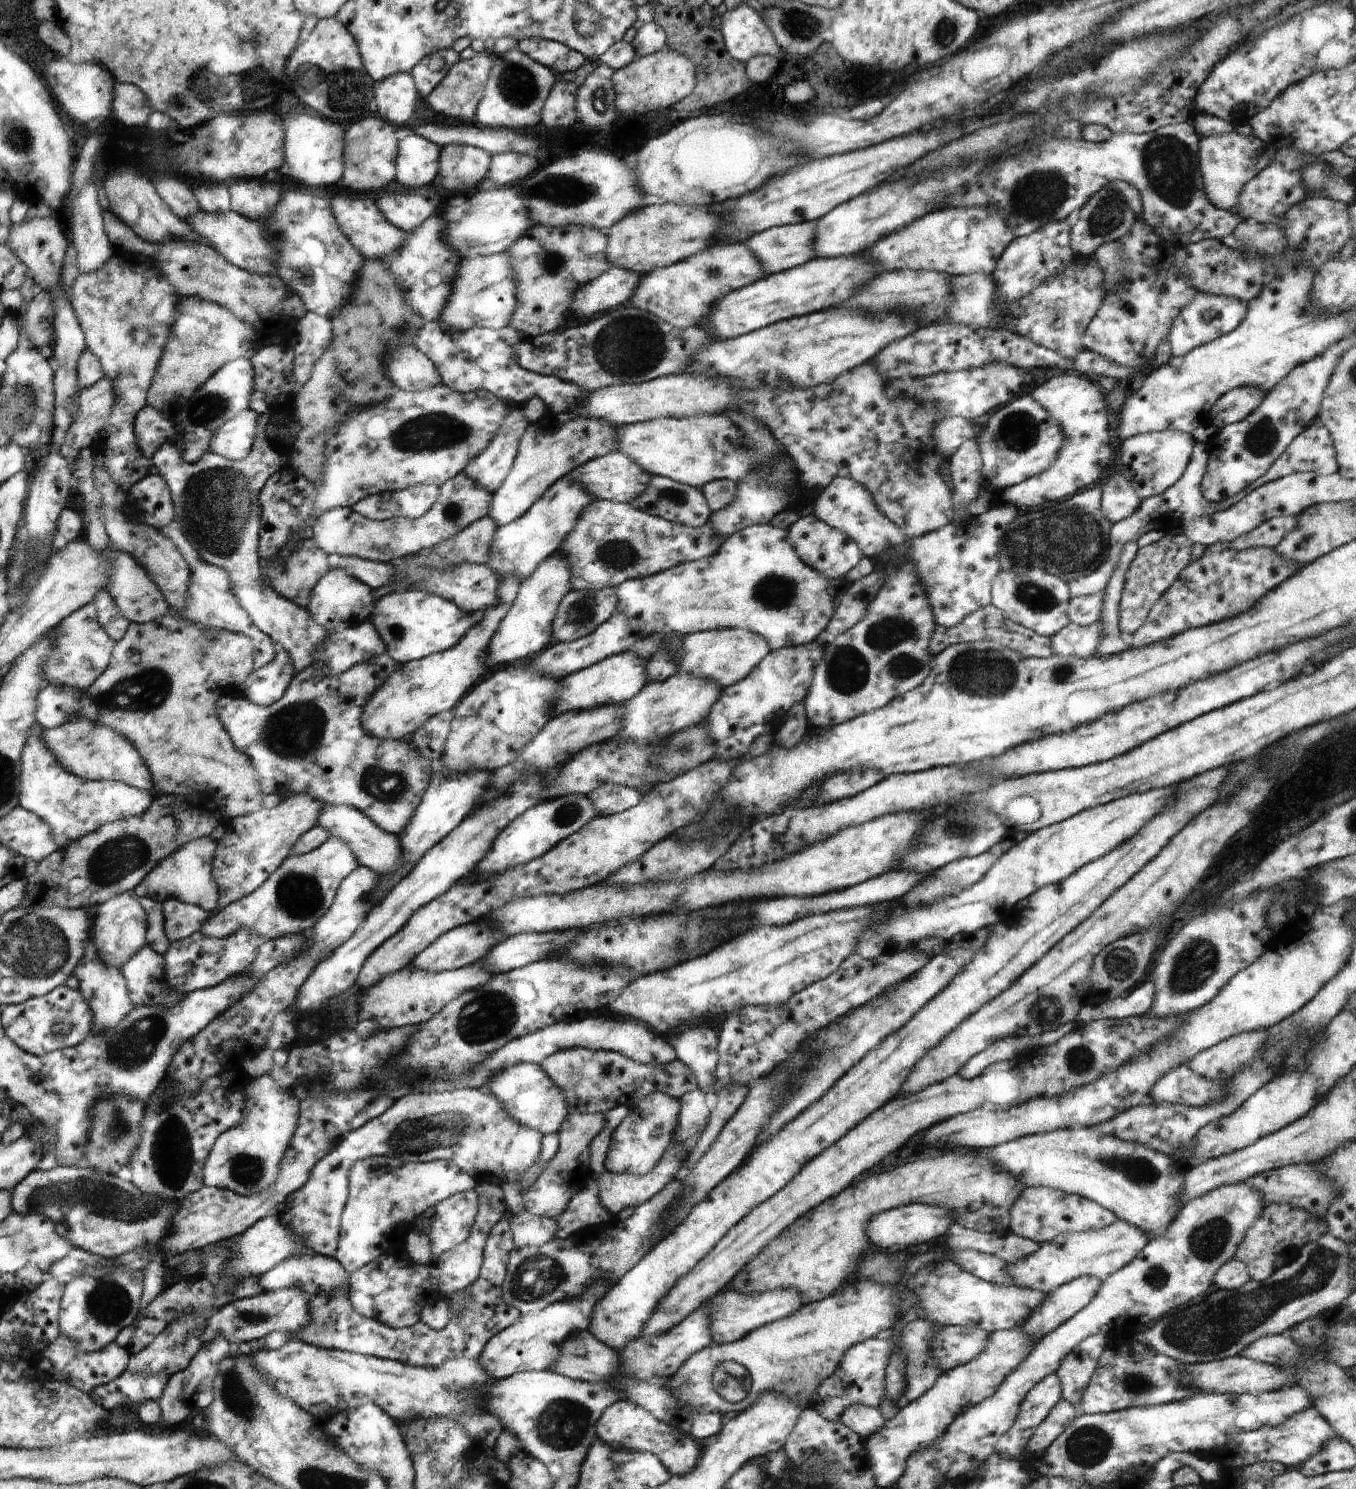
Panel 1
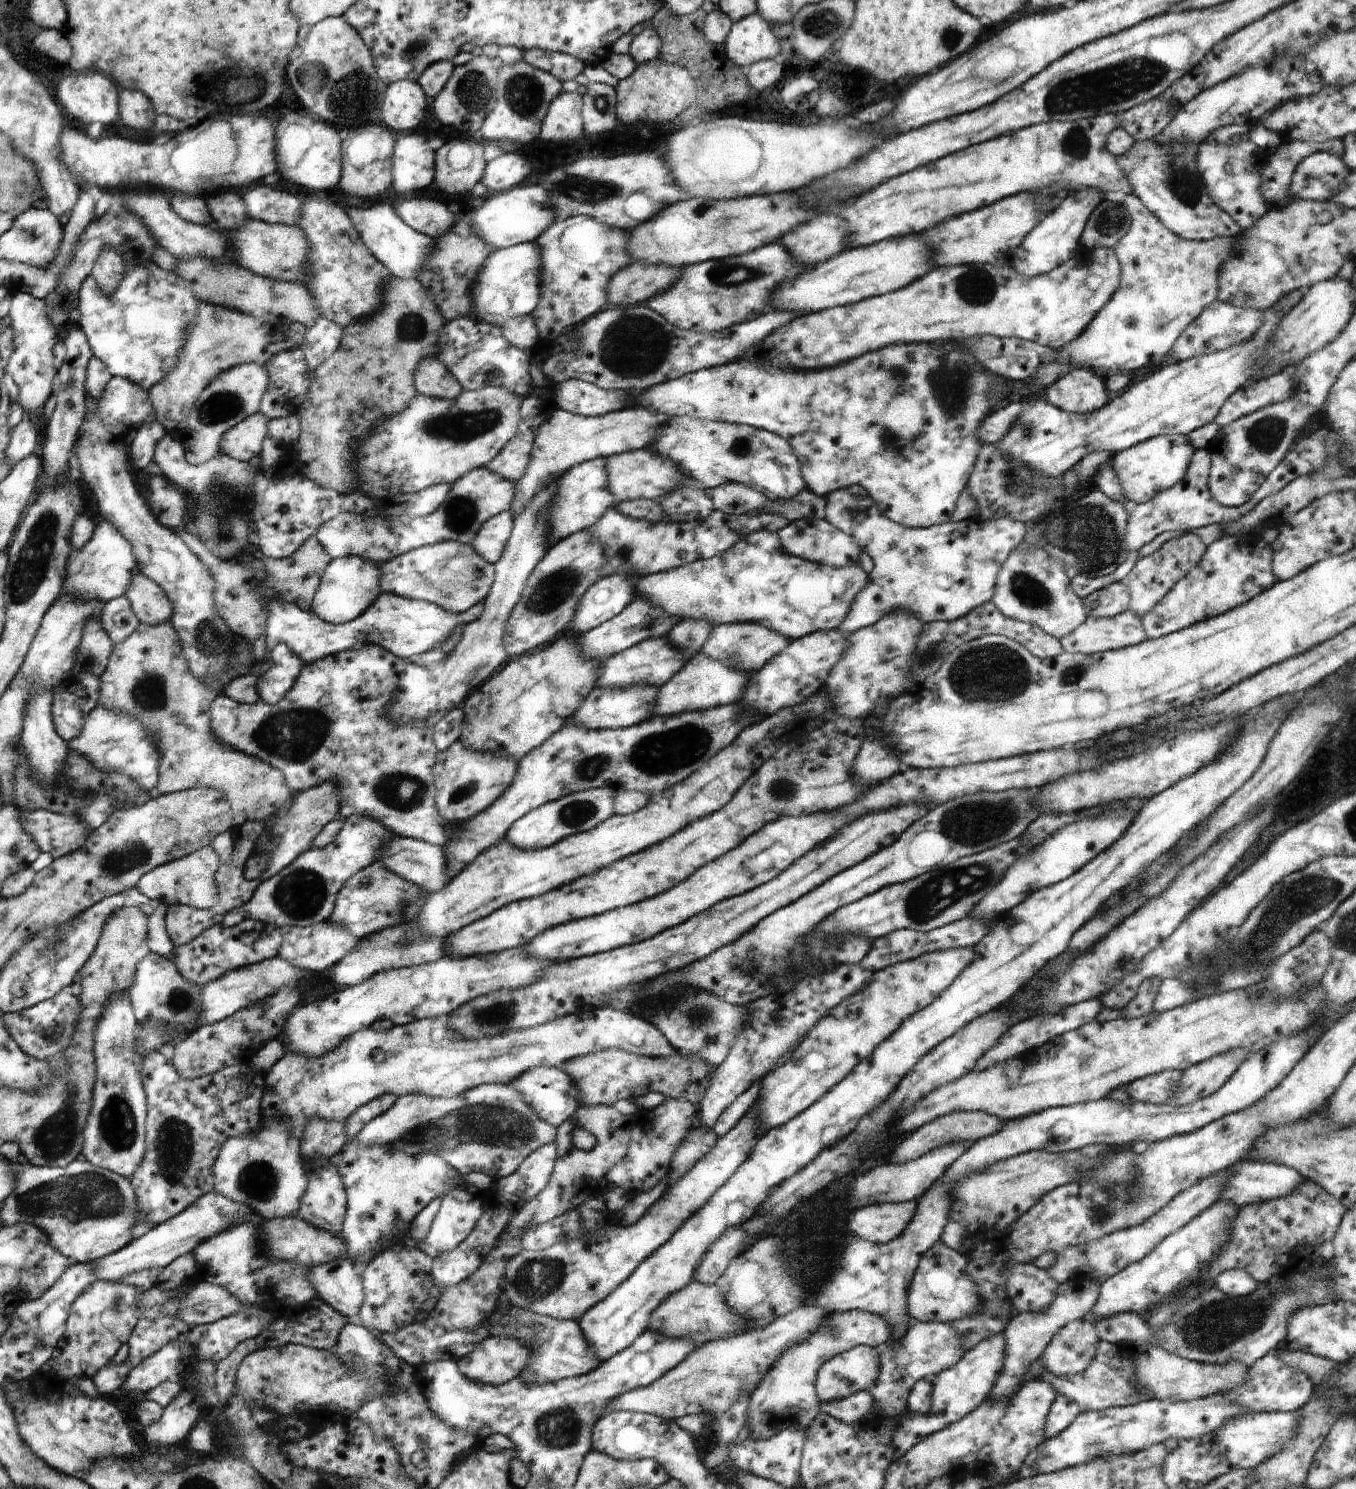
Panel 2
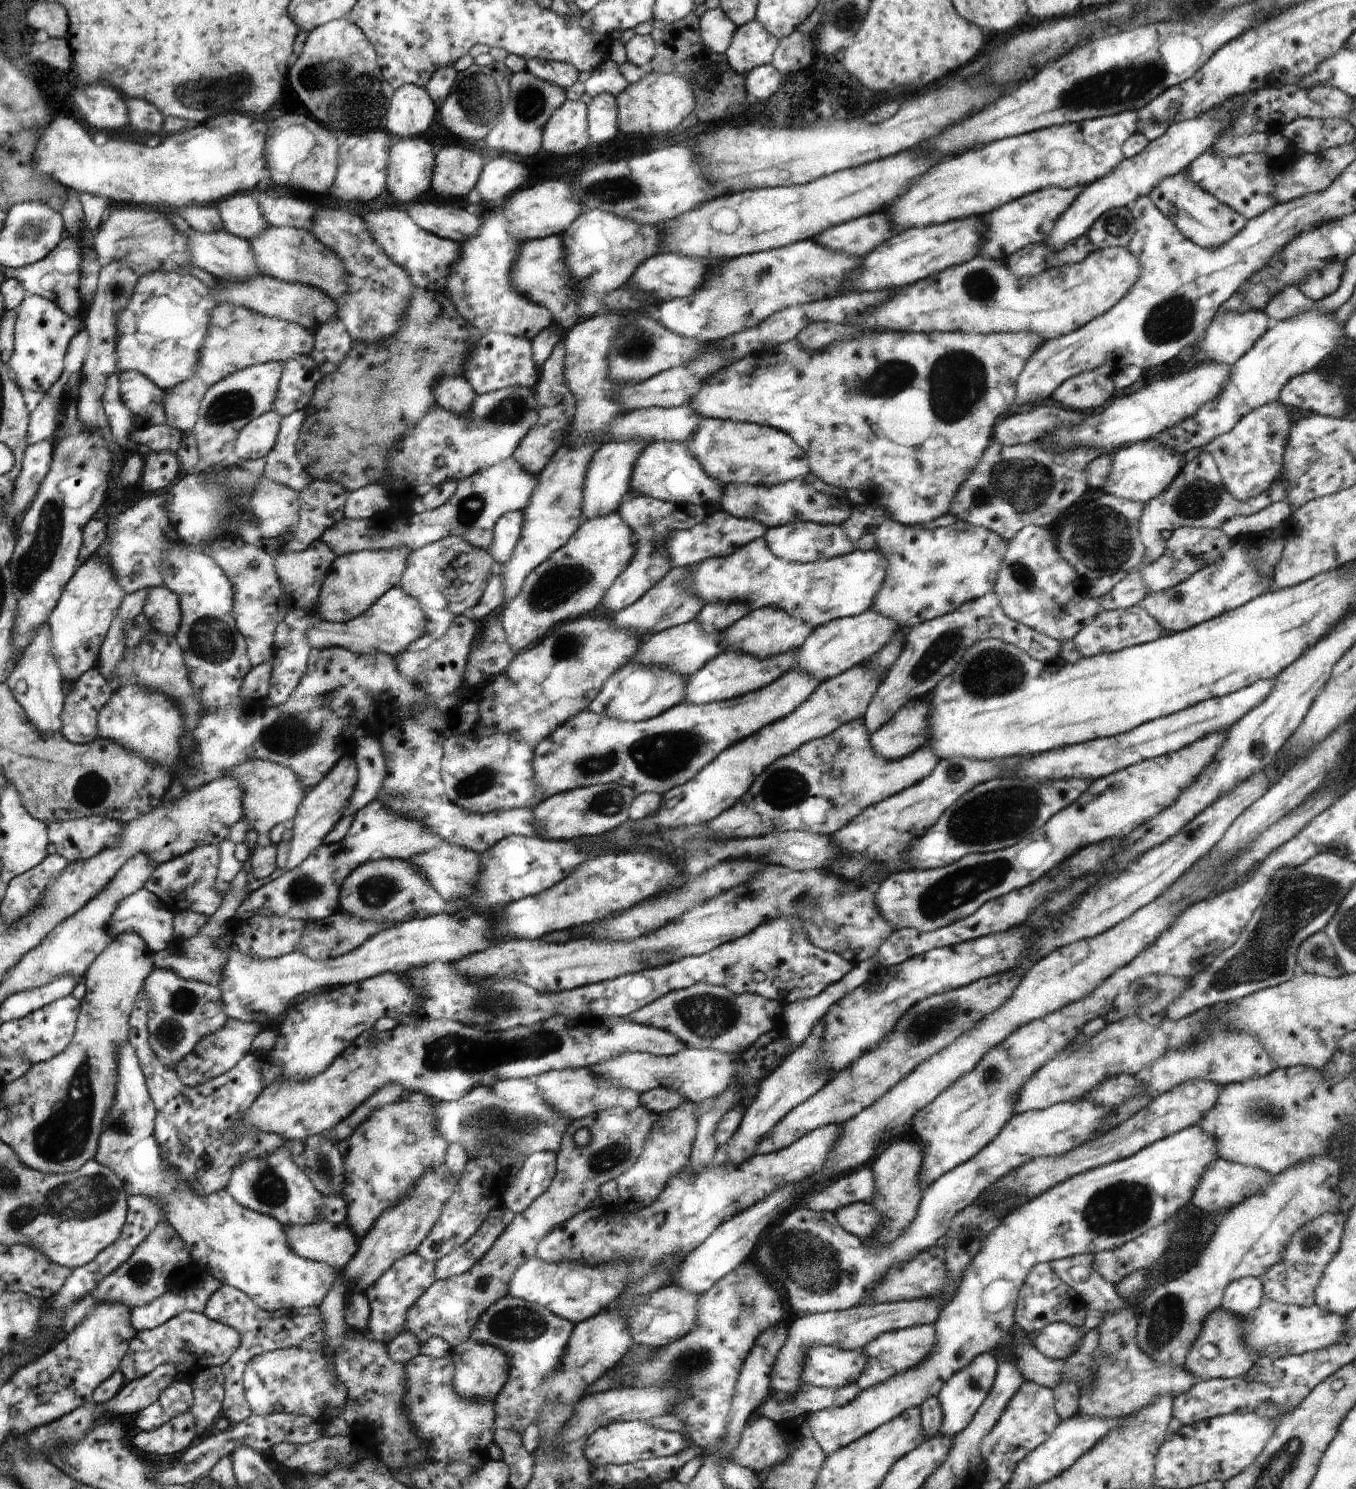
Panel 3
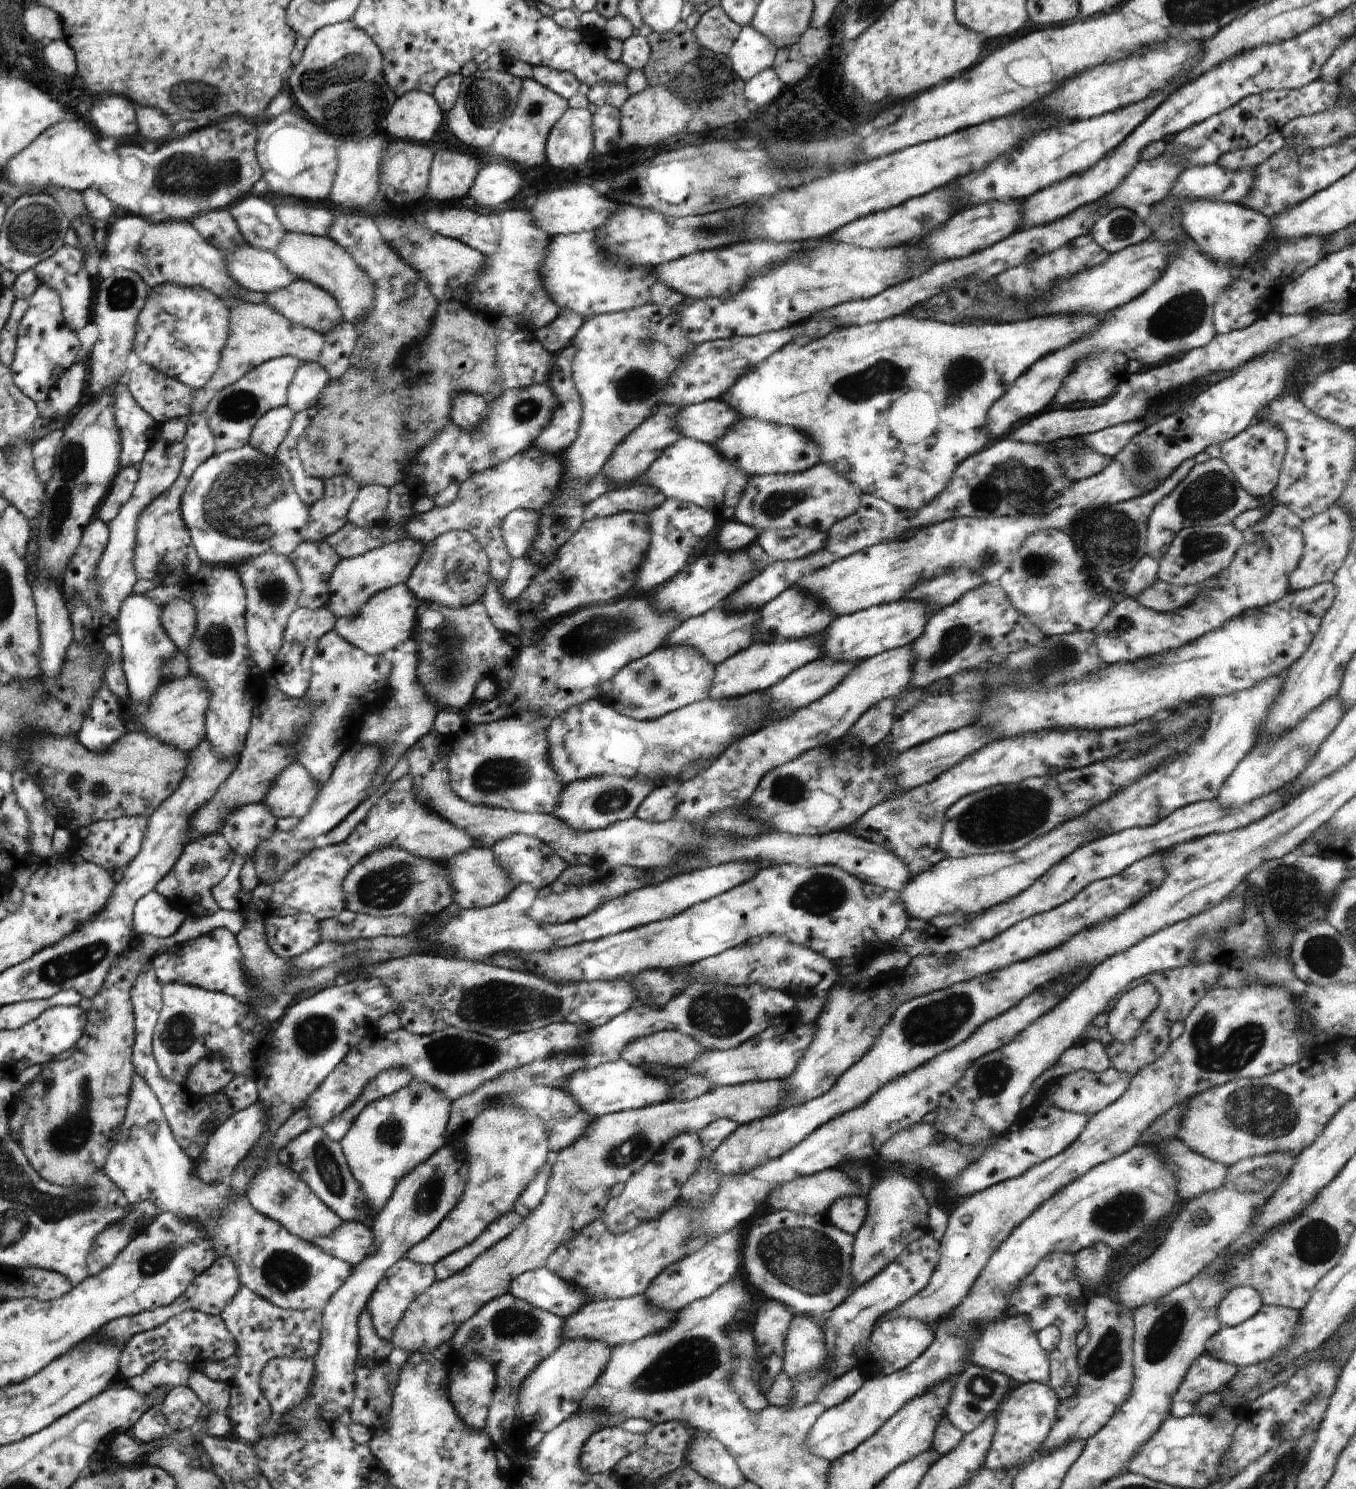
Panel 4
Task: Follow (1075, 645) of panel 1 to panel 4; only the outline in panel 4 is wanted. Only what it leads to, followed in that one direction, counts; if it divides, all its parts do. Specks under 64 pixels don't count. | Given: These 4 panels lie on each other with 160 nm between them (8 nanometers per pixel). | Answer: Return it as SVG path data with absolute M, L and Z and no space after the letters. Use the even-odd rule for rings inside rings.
M1272 497L1266 499L1262 507L1264 508L1264 518L1258 524L1242 531L1244 540L1236 550L1236 555L1230 566L1219 577L1206 581L1204 590L1200 590L1200 596L1190 605L1180 608L1179 611L1166 613L1149 610L1141 606L1135 598L1125 597L1124 600L1118 602L1092 630L1094 632L1094 646L1096 646L1100 660L1107 664L1124 664L1175 650L1186 642L1193 642L1196 638L1204 636L1210 630L1220 628L1226 622L1240 617L1247 611L1276 602L1284 594L1287 594L1290 591L1288 576L1296 570L1300 556L1304 552L1304 540L1302 540L1300 530L1302 520Z

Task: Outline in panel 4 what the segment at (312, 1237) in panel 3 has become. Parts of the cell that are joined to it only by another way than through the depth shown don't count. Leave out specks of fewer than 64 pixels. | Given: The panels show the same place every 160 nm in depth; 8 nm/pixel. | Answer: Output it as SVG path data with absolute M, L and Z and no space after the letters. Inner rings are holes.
M343 1222L343 1227L338 1228L332 1236L320 1236L320 1239L312 1240L320 1252L331 1253L352 1266L367 1259L373 1243L375 1236L370 1226L360 1222Z

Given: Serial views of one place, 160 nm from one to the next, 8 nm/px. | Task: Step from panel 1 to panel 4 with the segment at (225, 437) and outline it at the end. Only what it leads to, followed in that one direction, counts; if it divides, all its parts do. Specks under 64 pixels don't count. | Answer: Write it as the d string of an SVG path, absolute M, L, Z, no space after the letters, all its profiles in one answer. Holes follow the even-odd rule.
M286 405L269 411L255 425L251 433L250 446L268 457L275 457L280 444L287 439L295 414L294 410Z

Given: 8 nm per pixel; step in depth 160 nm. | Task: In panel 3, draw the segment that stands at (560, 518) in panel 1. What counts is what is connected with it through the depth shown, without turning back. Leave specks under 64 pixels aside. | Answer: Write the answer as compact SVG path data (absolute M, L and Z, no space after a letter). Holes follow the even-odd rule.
M624 439L604 443L595 452L587 470L586 483L583 488L583 516L595 519L599 516L610 515L620 504L623 496L632 491L631 480L634 475L635 464L639 456L643 454L644 447L648 446L644 441Z

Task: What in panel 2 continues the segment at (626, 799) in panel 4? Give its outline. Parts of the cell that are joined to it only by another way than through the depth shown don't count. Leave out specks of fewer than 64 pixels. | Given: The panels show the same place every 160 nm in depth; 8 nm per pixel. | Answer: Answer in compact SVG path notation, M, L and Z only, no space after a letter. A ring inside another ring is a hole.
M596 788L578 791L528 812L515 822L504 838L520 850L538 850L553 846L568 836L593 830L604 823L604 820L611 819L613 815L615 815L614 789Z

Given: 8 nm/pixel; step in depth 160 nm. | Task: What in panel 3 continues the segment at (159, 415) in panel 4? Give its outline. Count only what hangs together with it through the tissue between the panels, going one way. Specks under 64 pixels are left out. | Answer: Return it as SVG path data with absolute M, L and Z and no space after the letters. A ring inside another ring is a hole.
M135 370L122 371L118 375L122 400L134 413L136 428L145 429L167 422L166 406L163 404L167 392L164 389Z

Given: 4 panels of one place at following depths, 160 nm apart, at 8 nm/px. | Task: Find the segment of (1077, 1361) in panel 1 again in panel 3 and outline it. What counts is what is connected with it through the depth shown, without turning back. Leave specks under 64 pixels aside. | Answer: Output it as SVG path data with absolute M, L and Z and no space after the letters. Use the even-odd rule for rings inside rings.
M1050 1323L1032 1336L1033 1345L1051 1359L1064 1359L1072 1354L1074 1344L1083 1335L1082 1327Z

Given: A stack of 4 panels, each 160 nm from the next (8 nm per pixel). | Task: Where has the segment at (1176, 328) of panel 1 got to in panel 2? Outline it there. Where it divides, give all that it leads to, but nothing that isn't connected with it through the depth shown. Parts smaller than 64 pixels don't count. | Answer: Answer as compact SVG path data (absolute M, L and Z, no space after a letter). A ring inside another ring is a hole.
M1212 300L1207 308L1200 312L1200 316L1196 316L1192 320L1171 347L1171 356L1176 362L1189 360L1202 354L1218 352L1218 350L1226 350L1230 346L1242 344L1244 340L1250 340L1254 336L1254 332L1258 332L1256 328L1260 328L1260 324L1264 324L1264 316L1262 311L1254 308L1243 308L1234 304L1227 304L1220 300Z

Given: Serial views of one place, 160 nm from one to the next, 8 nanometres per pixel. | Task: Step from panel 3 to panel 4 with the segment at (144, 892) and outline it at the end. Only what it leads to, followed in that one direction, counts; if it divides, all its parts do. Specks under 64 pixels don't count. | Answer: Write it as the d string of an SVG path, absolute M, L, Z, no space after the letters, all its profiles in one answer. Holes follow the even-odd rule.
M151 891L135 904L134 926L143 939L146 935L169 937L182 925L182 912L174 910L166 897Z

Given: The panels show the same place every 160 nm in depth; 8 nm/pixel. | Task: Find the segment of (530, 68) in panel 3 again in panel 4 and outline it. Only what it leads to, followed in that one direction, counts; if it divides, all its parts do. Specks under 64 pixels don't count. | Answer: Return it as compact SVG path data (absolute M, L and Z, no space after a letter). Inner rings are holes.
M534 66L532 79L538 81L540 85L558 93L565 100L569 100L579 92L580 82L572 72L555 70L550 66Z

